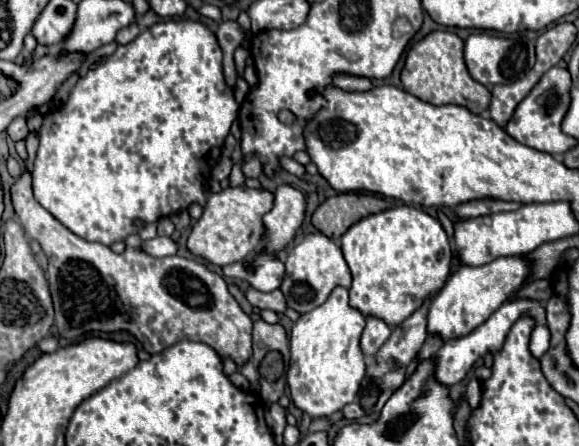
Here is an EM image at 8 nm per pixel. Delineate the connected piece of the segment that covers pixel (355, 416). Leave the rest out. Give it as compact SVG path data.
M359 402L347 404L347 406L343 408L343 418L347 418L347 420L357 420L357 422L361 422L363 416L365 416L365 412L363 412L363 408L359 408Z

